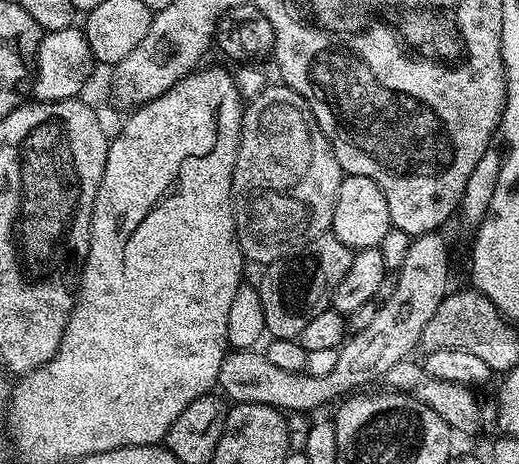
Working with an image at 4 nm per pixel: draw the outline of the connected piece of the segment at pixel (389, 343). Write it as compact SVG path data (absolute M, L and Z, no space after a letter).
M424 233L414 238L396 272L397 281L389 297L376 308L372 322L364 330L348 336L339 347L332 373L309 376L274 366L264 352L230 350L223 357L217 385L234 404L261 403L285 413L310 413L319 405L336 402L337 397L356 392L363 385L382 380L395 363L406 360L421 342L431 316L449 292L449 257L442 234Z

